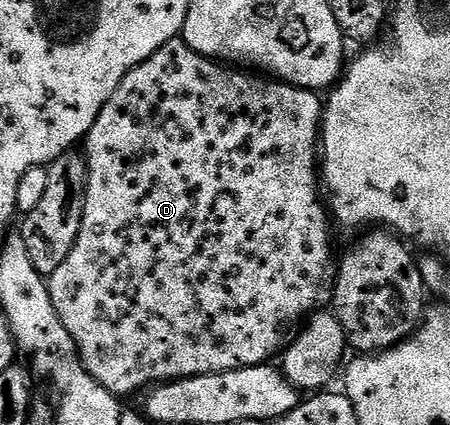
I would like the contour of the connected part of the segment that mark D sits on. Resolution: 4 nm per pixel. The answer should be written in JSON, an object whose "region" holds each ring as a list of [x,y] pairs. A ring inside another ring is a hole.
{"region":[[[183,38],[171,39],[169,43],[162,45],[162,49],[155,51],[149,59],[142,61],[134,69],[130,69],[130,73],[126,73],[126,77],[122,77],[122,85],[118,85],[118,89],[114,89],[114,97],[110,97],[110,101],[106,101],[102,113],[98,113],[94,125],[82,140],[82,154],[88,166],[88,184],[84,187],[86,197],[82,209],[81,228],[78,229],[78,239],[74,241],[74,249],[70,249],[70,257],[66,257],[66,261],[62,261],[62,265],[58,265],[58,269],[54,269],[54,273],[47,276],[46,282],[50,293],[50,301],[54,301],[54,309],[62,321],[62,325],[66,325],[70,337],[76,343],[80,362],[90,373],[90,377],[94,377],[94,381],[98,381],[98,385],[102,385],[112,395],[128,397],[127,395],[132,395],[135,391],[141,390],[140,392],[143,392],[153,385],[171,383],[174,379],[189,379],[195,375],[209,375],[210,373],[222,373],[223,371],[267,364],[269,361],[275,360],[272,358],[276,354],[276,358],[281,354],[282,348],[289,338],[288,330],[292,326],[295,328],[305,317],[311,316],[331,304],[332,288],[334,286],[334,259],[332,263],[333,224],[330,222],[330,212],[322,198],[322,188],[318,178],[318,144],[320,142],[320,121],[322,118],[321,96],[317,92],[307,91],[304,87],[296,87],[292,83],[277,81],[272,77],[261,77],[256,73],[243,75],[240,71],[243,70],[221,65],[215,59],[208,59],[205,55],[198,54],[194,49],[190,49],[184,44]]]}

